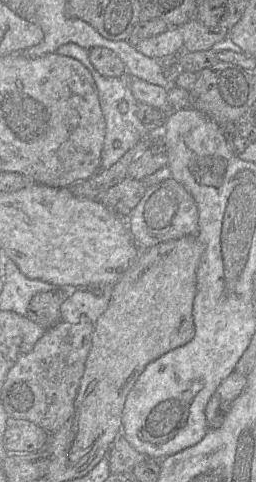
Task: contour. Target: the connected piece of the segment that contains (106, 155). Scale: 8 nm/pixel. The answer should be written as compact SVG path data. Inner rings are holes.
M75 43L60 46L59 55L74 58L80 61L91 73L96 84L100 107L106 122L104 145L101 152L100 170L105 170L116 163L130 148L147 135L147 127L137 117L138 101L134 98L128 85L128 74L118 78L102 76L89 60L88 50Z

